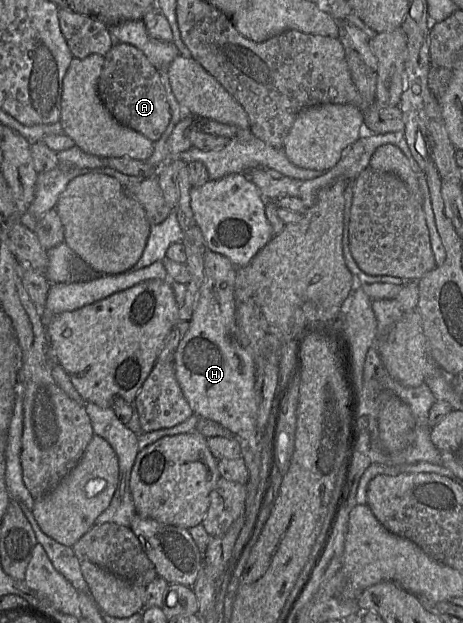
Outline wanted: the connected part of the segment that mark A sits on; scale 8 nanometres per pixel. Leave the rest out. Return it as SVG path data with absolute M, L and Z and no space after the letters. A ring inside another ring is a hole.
M116 43L104 55L98 94L112 116L121 124L157 141L167 128L171 112L160 75L145 54L127 43Z

